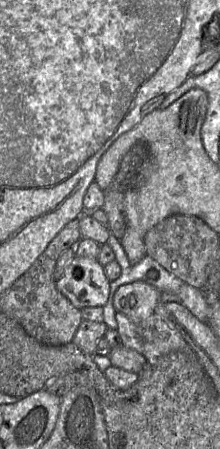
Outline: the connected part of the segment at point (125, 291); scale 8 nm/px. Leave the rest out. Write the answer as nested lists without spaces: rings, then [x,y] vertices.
[[[145,281],[121,285],[114,295],[115,311],[124,314],[130,321],[139,323],[154,313],[162,293]]]

